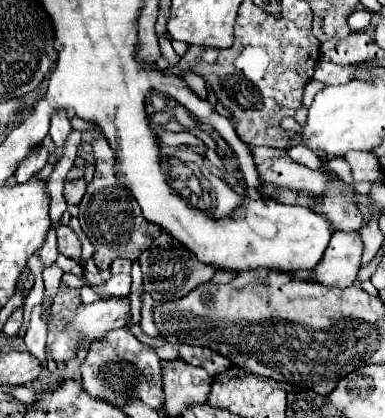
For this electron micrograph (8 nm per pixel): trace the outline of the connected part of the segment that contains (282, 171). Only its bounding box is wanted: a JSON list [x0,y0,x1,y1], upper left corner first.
[258,157,330,203]

